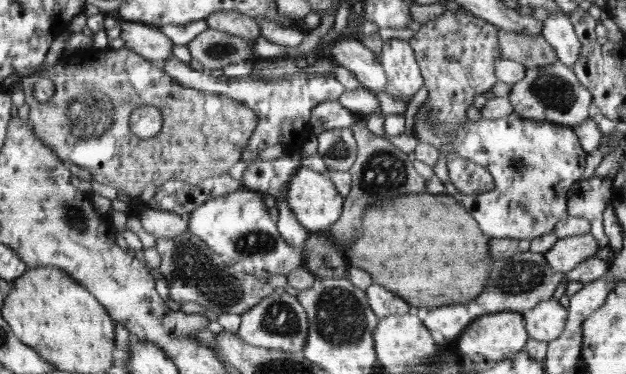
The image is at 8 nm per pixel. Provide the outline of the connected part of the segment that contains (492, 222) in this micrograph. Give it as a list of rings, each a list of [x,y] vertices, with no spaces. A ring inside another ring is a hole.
[[[512,112],[495,119],[468,119],[453,139],[453,152],[461,160],[468,160],[484,167],[492,176],[494,188],[486,194],[462,194],[450,180],[447,154],[439,150],[439,157],[433,166],[433,172],[446,187],[447,195],[460,202],[488,238],[525,239],[532,241],[553,232],[554,226],[568,217],[567,193],[586,168],[587,152],[581,147],[573,127],[537,121],[520,117]]]

